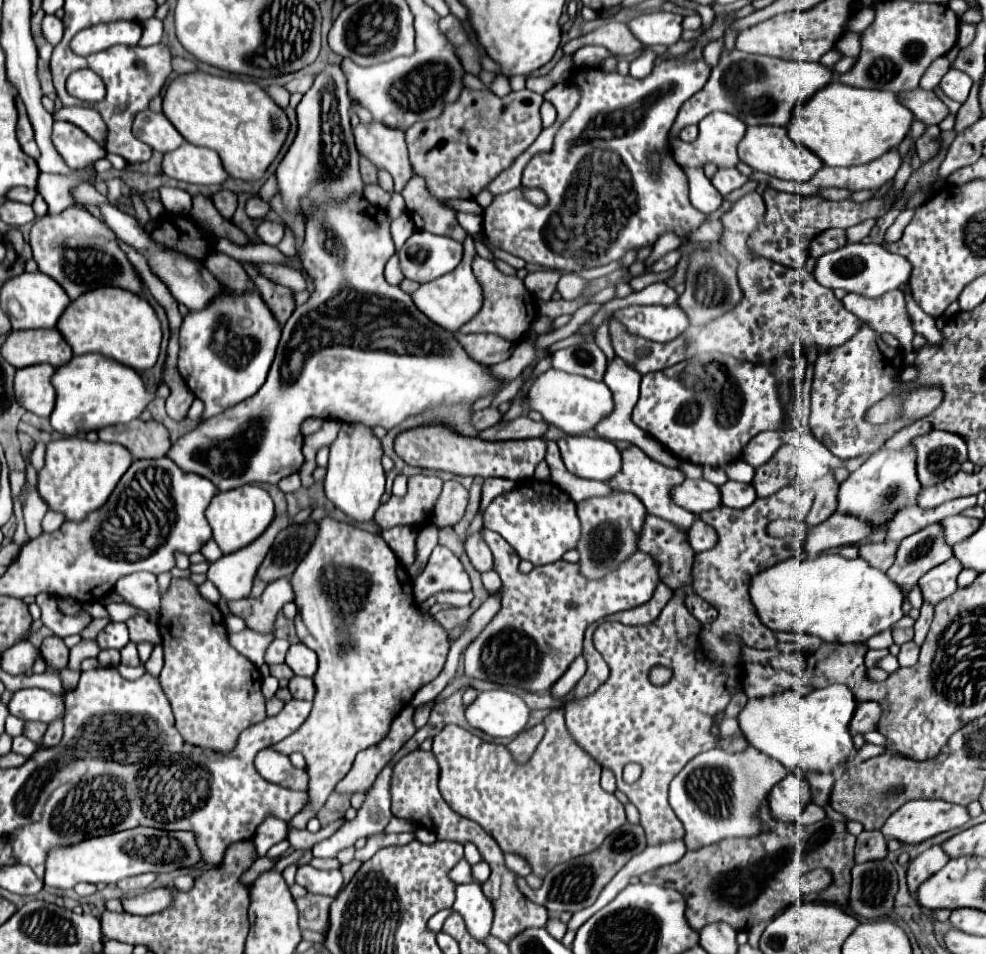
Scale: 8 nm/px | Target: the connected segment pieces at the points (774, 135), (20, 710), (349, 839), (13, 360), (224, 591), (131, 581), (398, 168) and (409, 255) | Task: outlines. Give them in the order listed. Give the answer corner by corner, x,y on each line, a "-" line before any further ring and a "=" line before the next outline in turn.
749,126
745,130
745,136
741,138
741,144
737,148
739,160
751,166
755,172
765,172
773,178
781,180
795,180
795,182
807,182
809,176
813,176
823,162
803,146
797,146
789,134
787,128
781,126
=
25,688
17,690
7,704
9,712
21,720
39,720
53,722
63,716
63,700
41,688
=
389,762
377,776
375,784
365,796
365,802
357,810
355,820
345,822
331,838
321,840
319,844
313,846
313,854
319,858
335,858
337,852
343,848
353,846
359,838
369,838
377,832
383,832
383,828
391,820
391,794
389,794
389,784
391,784
391,774
393,774
393,764
=
11,330
1,346
1,354
15,368
33,364
51,364
55,368
67,364
73,352
65,338
53,330
=
277,516
271,526
263,532
263,536
259,536
255,542
251,542
249,546
233,552
233,554
225,554
221,556
217,562
213,562
209,566
209,572
207,572
207,578
217,586
219,594
221,594
221,600
223,600
223,610
227,610
227,604
233,602
233,600
239,600
239,598
247,598
251,594
251,586
253,586
253,578
257,574
257,568
261,566
261,560
265,558
265,554
269,552
275,536
289,524
289,516
=
137,572
123,576
115,584
115,592
127,602
137,608
143,608
149,612
151,620
157,620
159,616
159,584
157,576
149,572
=
379,122
359,124
353,134
359,152
363,152
375,166
385,168
395,180
395,192
401,192
407,180
413,176
405,134
=
417,230
407,238
399,256
405,278
423,284
453,272
463,258
463,244
453,238

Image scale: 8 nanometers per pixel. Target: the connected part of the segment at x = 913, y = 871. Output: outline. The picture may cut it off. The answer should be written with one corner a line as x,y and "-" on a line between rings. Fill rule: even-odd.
931,846
929,850
925,850
923,854
919,854
915,860
909,862
907,868
907,886
911,896
917,892
917,888
935,872
939,872
939,868
949,862
949,856
943,852
941,846

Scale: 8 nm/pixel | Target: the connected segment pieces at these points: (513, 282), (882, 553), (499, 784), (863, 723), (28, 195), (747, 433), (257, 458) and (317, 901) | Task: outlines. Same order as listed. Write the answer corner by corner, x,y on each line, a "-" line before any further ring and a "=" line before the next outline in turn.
475,256
473,260
473,274
477,282
483,288
483,306
473,320
465,322
459,332
463,334
473,334
473,332
487,332
487,334
497,334
505,338
511,344
519,344
525,336
525,332
531,328
533,318
537,316
537,302
533,300
533,294
525,288
523,280
517,276
505,276
503,272
497,270
497,266
481,256
=
893,540
861,542
859,544
859,556
863,560
867,560
873,568
883,570
883,572
893,564
895,552
897,552
897,542
893,542
=
553,708
545,716
543,724
547,732
527,764
515,764
513,758
507,756
505,746
481,742
481,738
477,738
475,734
453,724
445,726
433,738
431,748
439,762
439,792
445,802
457,814
475,820
489,836
495,838
503,852
525,858
533,874
539,878
545,878
545,874
557,864
593,852
609,834
625,824
623,804
615,798
615,794
609,794
601,788
601,766
591,760
581,748
573,746
569,732
563,728
563,714
563,708
=
861,702
861,704
857,704
857,712
855,712
853,722
849,726
851,736
877,730
879,718
881,718
881,706
877,702
=
17,186
17,188
11,188
5,198
7,200
15,200
15,202
25,202
25,204
31,204
33,198
37,196
37,190
31,190
31,188
23,188
23,186
=
705,354
679,362
661,372
645,374
635,424
657,438
683,462
727,466
741,458
747,442
763,430
785,428
785,408
779,398
781,382
791,382
799,406
807,368
806,356
785,356
775,364
749,364
723,354
=
349,196
345,204
337,204
337,208
329,208
329,212
305,214
305,242
299,248
297,264
313,280
315,290
303,306
293,310
283,326
265,384
255,396
201,422
195,430
181,436
169,448
167,458
185,472
205,476
219,490
233,490
251,482
277,484
281,478
299,472
303,464
303,434
299,426
311,416
361,422
371,428
383,426
389,430
407,416
437,406
439,402
475,402
487,392
501,390
501,382
493,380
485,366
473,362
451,332
439,328
419,312
411,296
399,286
387,284
383,268
395,254
389,224
391,218
385,208
371,204
365,196
=
307,893
303,898
297,898
295,904
299,908
299,926
305,930
323,932
329,925
329,906
334,898
319,894

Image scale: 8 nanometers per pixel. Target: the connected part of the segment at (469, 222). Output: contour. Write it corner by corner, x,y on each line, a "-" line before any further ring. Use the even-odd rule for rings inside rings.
457,212
457,222
463,226
465,232
477,234
481,232
481,216
477,214
467,214
467,212

